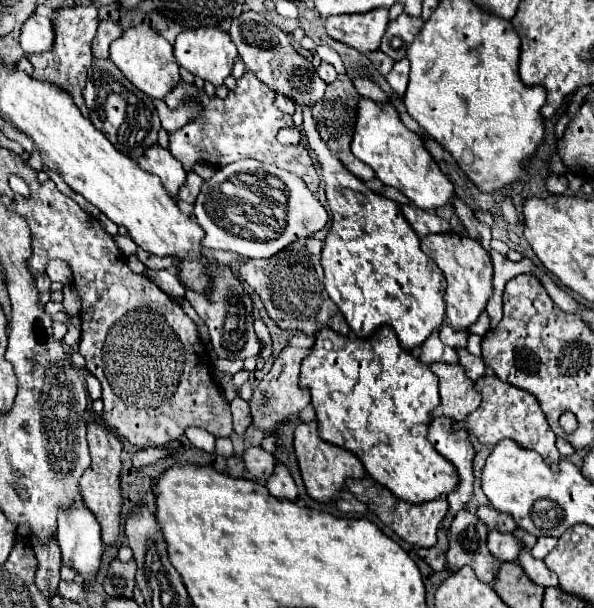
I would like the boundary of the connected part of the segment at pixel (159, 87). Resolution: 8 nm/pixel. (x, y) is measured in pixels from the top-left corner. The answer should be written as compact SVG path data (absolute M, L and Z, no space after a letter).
M137 24L125 30L123 36L111 44L111 60L135 88L151 98L165 98L167 92L171 92L181 80L179 64L173 56L173 46L149 24Z

